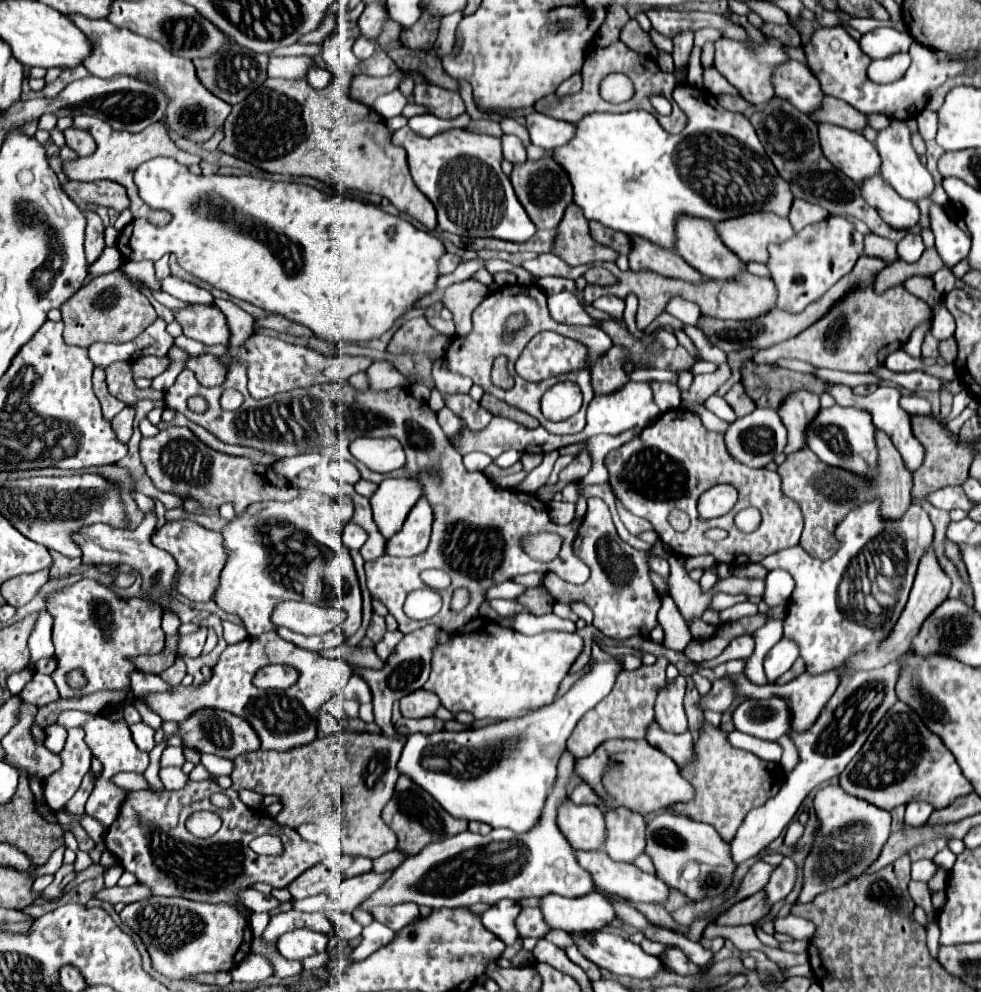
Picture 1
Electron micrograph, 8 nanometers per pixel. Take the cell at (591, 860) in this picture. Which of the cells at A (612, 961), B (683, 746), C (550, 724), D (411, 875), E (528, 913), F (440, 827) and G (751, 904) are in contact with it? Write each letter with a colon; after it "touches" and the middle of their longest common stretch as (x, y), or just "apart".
A: apart
B: apart
C: apart
D: touches (583, 868)
E: apart
F: apart
G: apart

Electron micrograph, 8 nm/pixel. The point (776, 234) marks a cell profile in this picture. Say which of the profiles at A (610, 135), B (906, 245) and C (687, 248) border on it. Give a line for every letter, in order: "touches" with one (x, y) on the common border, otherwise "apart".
A: touches (752, 211)
B: apart
C: touches (727, 246)

